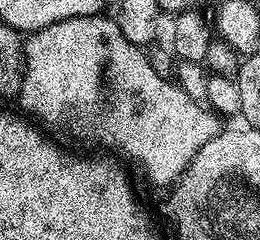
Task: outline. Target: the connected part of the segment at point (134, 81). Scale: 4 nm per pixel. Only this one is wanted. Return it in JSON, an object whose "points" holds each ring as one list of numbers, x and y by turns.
{"points":[[93,16,90,18,67,18,58,24,50,24,41,30,33,30,23,39,24,43,24,75,28,77,28,86,36,90,36,110,48,118,45,127,54,128,57,122,60,124,55,128,57,131,68,133,72,142,80,146,105,146,108,150,117,150,124,158,129,158,134,165,140,166,140,170,156,186,171,187,176,179,183,174,184,170,192,162,192,157,200,151,202,144,210,140,215,134,220,133,222,122,215,113,212,113,205,105,195,102,186,94,183,88,173,81,172,78,163,78,150,68,150,60,147,53,141,47,130,44,126,36,122,36,122,28,118,28,115,17]]}

